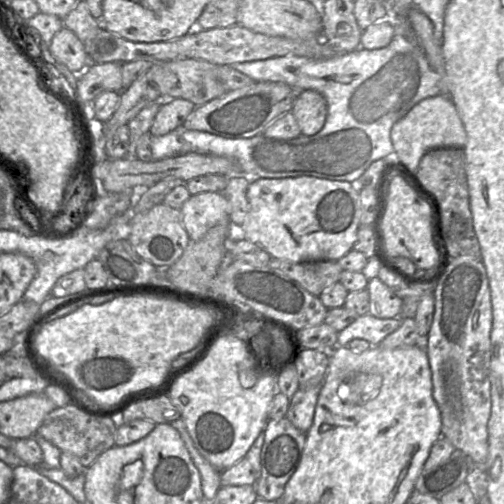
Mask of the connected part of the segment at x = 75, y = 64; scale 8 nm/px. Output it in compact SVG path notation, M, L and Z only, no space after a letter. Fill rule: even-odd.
M62 27L48 44L48 50L59 63L71 72L80 74L89 65L84 44L68 28Z

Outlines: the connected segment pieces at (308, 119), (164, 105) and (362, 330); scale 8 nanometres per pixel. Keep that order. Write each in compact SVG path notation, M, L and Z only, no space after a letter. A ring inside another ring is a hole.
M315 90L297 92L291 109L301 134L312 136L324 126L327 117L327 102L323 95Z
M186 99L162 100L161 106L150 127L150 134L163 136L182 127L196 106Z
M369 313L358 316L351 324L338 332L337 343L339 347L347 346L353 339L364 339L371 346L377 346L387 335L397 330L402 319L395 317L389 319L376 318Z

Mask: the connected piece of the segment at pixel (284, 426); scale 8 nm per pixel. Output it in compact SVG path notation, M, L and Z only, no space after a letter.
M286 417L268 419L264 428L264 443L261 448L261 476L254 489L259 498L267 501L281 501L286 483L293 475L304 450L306 432L297 429Z

